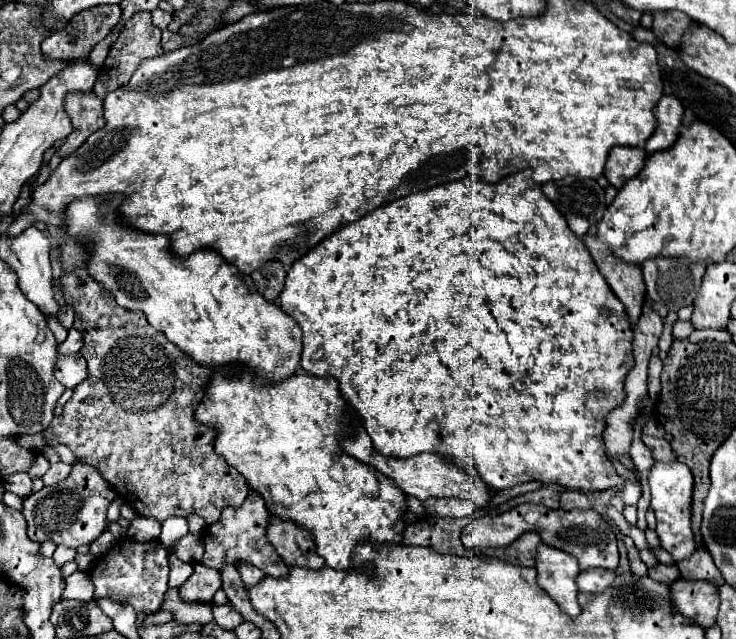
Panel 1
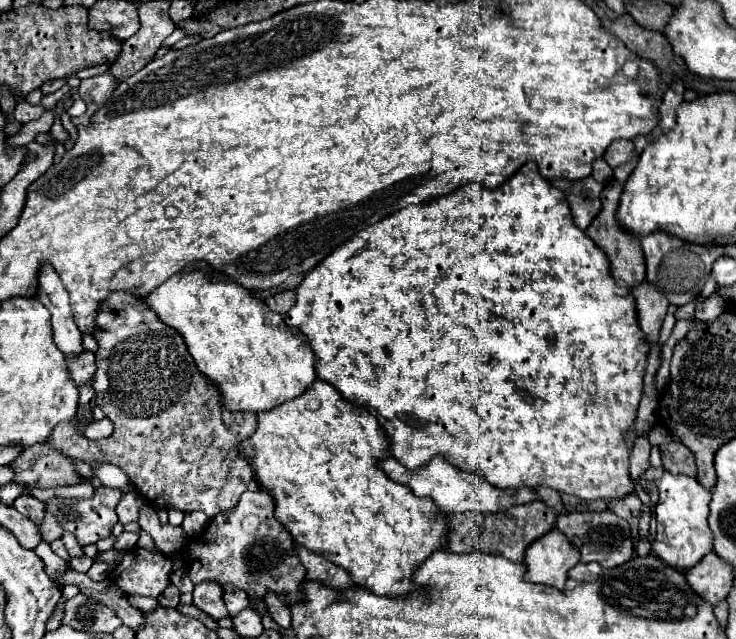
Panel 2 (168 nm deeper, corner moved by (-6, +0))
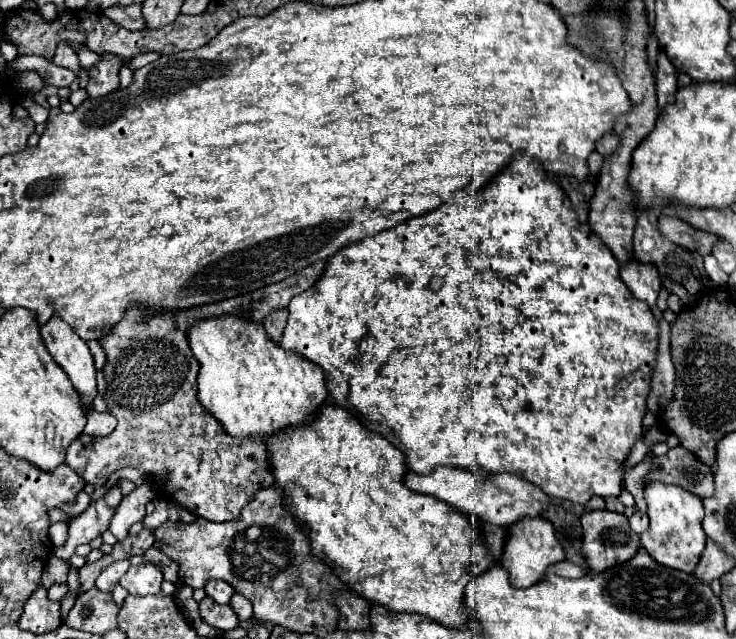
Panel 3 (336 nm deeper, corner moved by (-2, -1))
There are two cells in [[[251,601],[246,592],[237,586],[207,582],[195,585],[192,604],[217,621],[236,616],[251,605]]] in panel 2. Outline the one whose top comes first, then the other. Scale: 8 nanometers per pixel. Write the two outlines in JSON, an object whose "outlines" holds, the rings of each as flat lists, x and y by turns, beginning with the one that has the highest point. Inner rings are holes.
{"outlines":[[[217,582,195,585,192,604,216,621,229,617,228,609,224,605,222,585]],[[232,584,222,585,224,605,228,609,229,617,236,616,236,613,242,611,251,605,251,599,246,595,244,590,240,590,237,586]]]}

